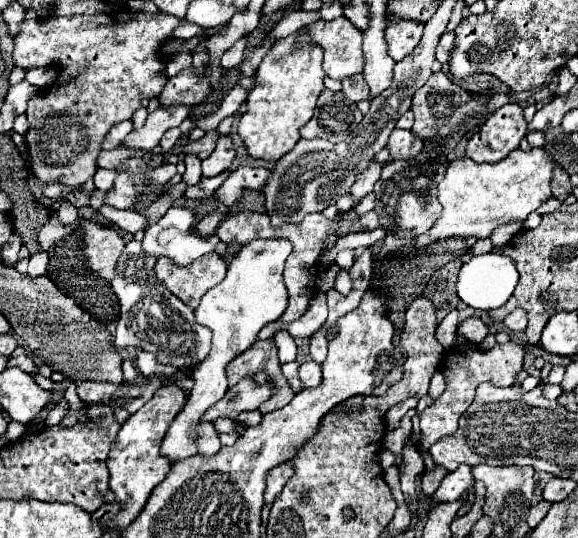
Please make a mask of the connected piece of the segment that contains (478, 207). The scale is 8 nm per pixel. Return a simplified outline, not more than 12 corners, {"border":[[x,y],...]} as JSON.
{"border":[[546,149],[460,157],[424,235],[388,233],[374,261],[440,239],[486,239],[550,195]]}

